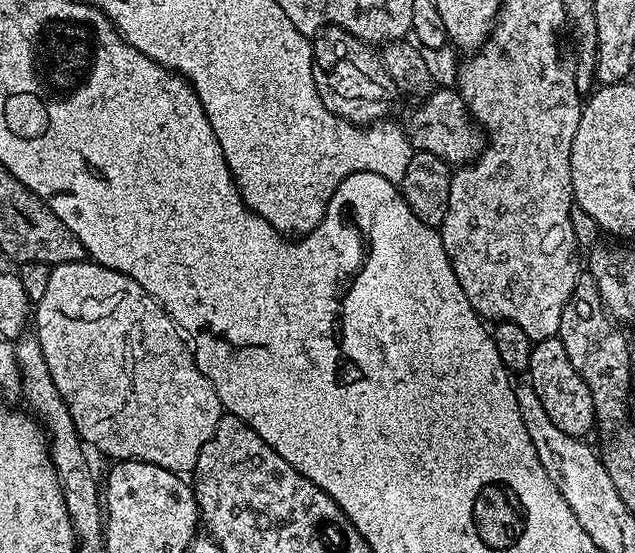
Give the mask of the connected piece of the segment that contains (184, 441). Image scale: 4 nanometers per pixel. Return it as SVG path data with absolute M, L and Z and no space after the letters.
M91 259L51 266L46 291L42 294L42 299L34 305L34 335L40 341L42 355L46 355L46 367L50 367L50 379L54 379L54 387L58 387L58 395L62 395L70 411L70 419L74 419L74 427L85 446L105 453L106 456L112 457L113 462L145 461L154 463L158 467L166 467L166 471L181 475L191 474L195 470L202 447L206 447L206 443L218 427L222 416L222 406L214 387L206 379L206 375L198 371L196 358L189 342L176 328L168 312L143 287L134 283L134 279L113 269L102 267Z

